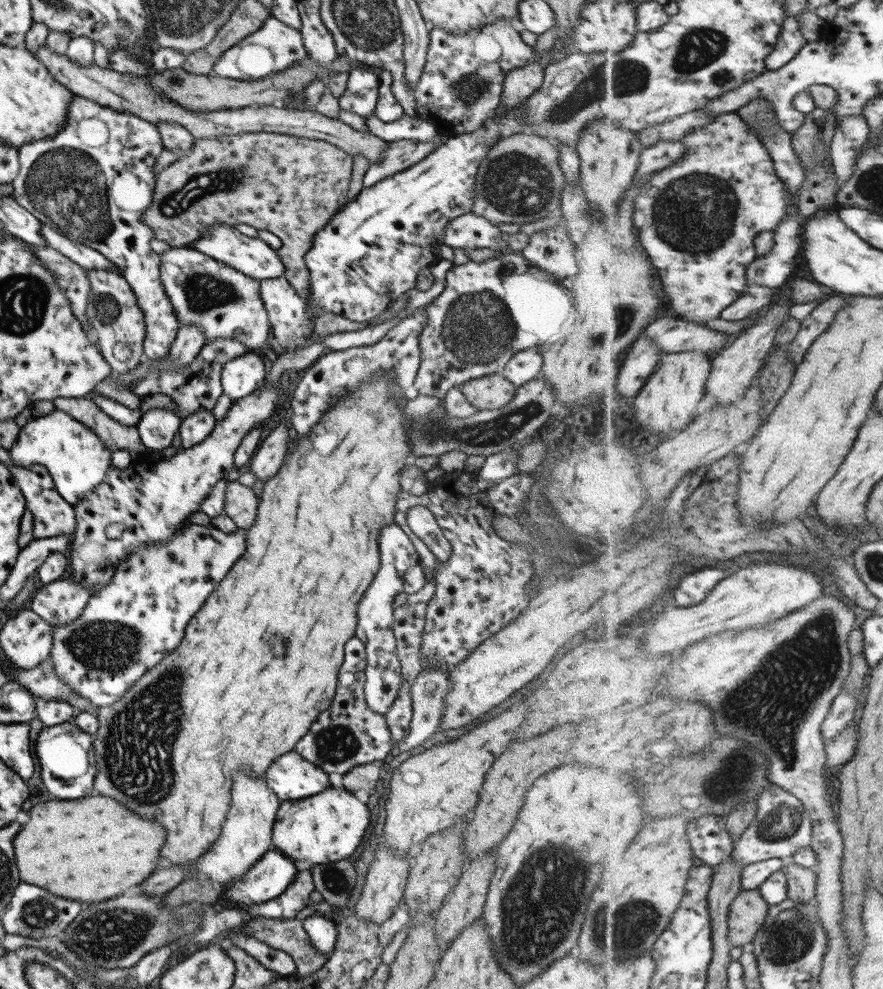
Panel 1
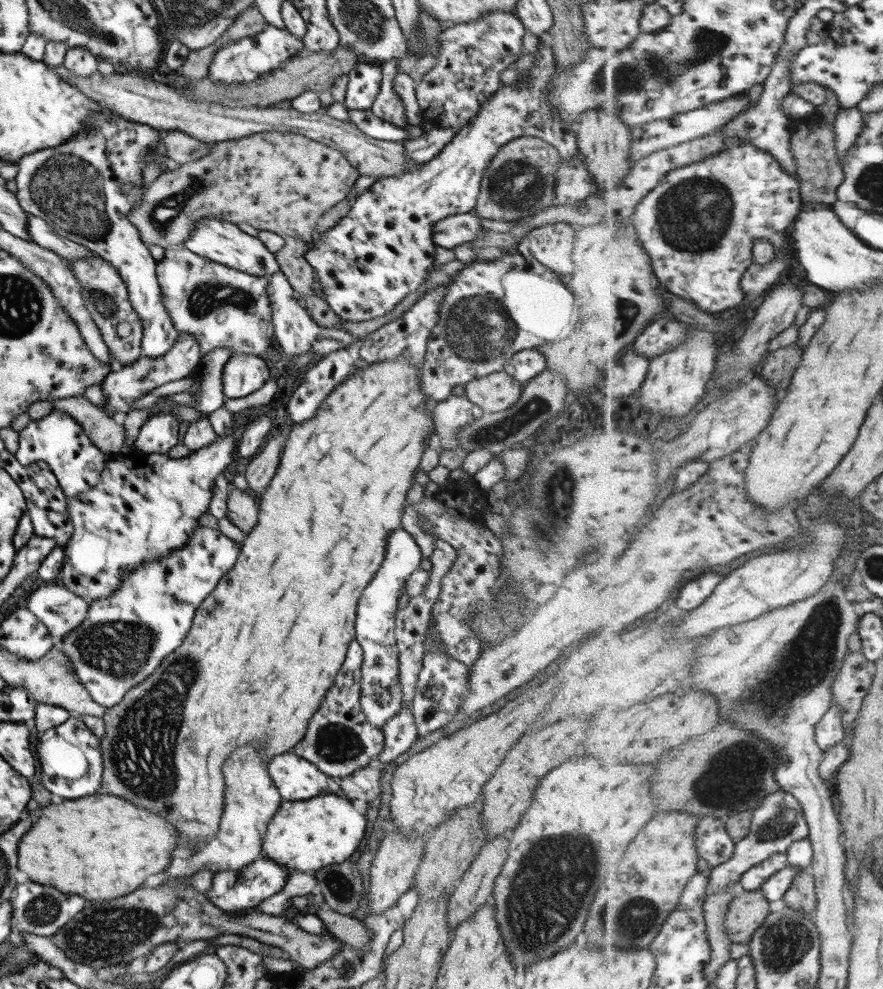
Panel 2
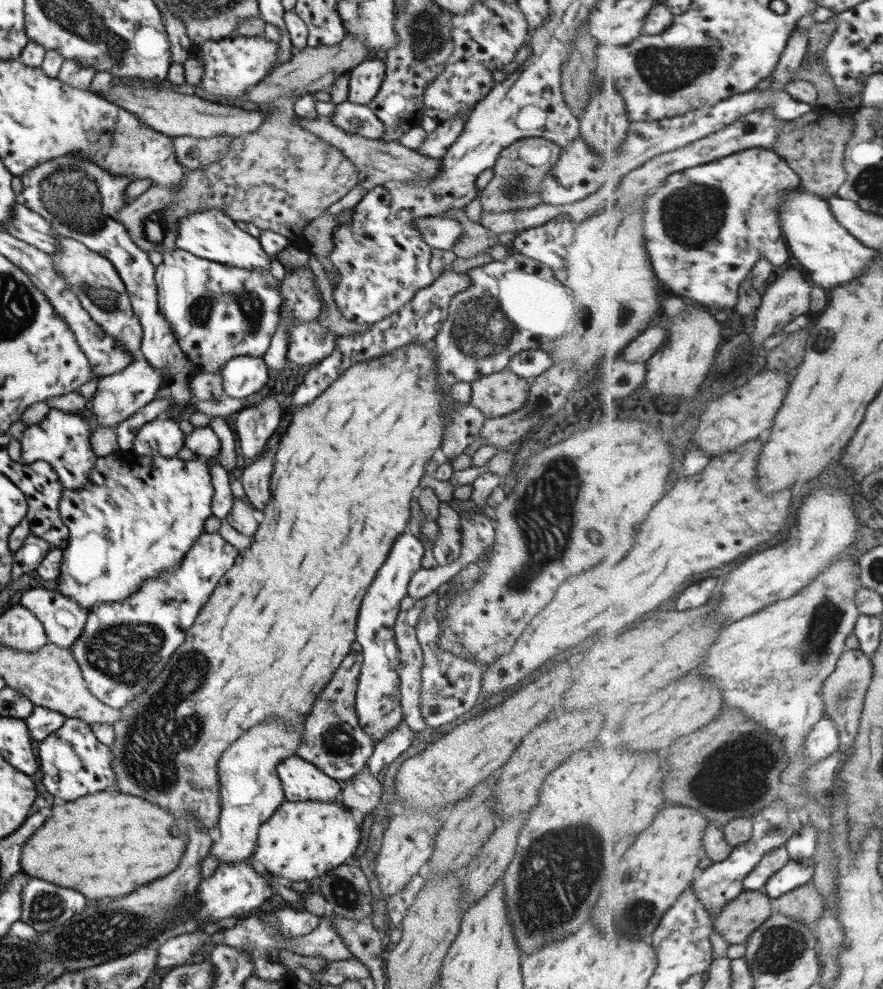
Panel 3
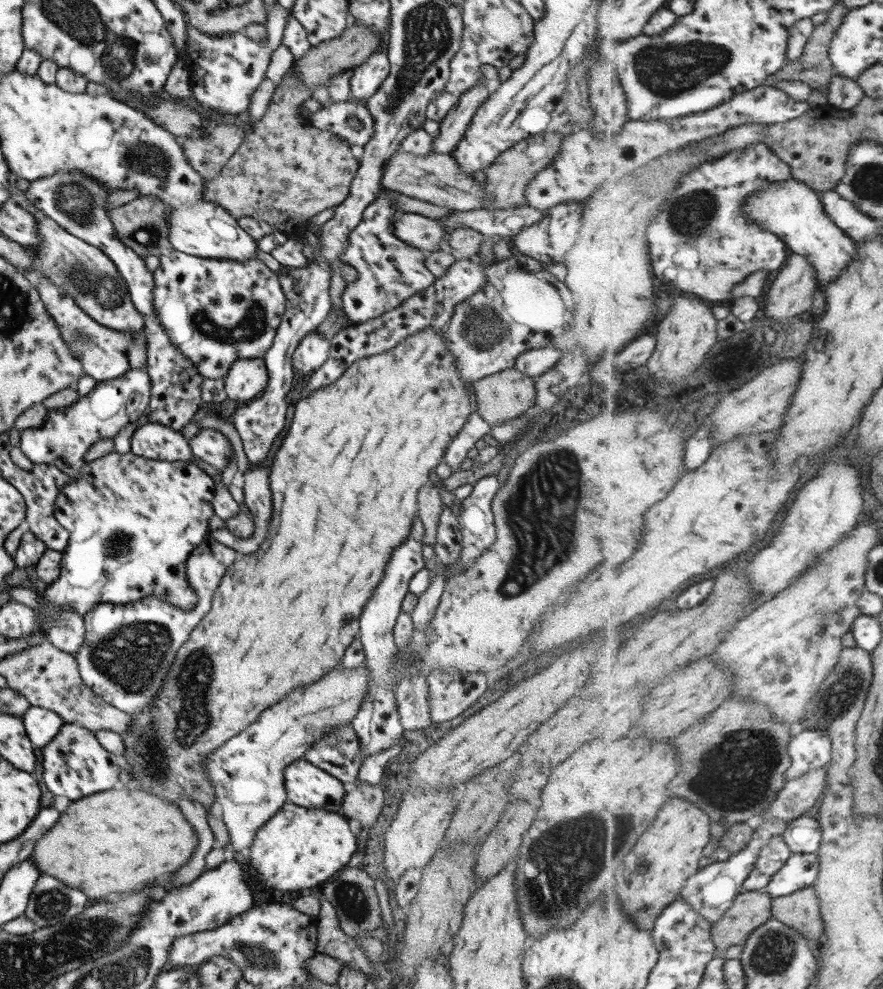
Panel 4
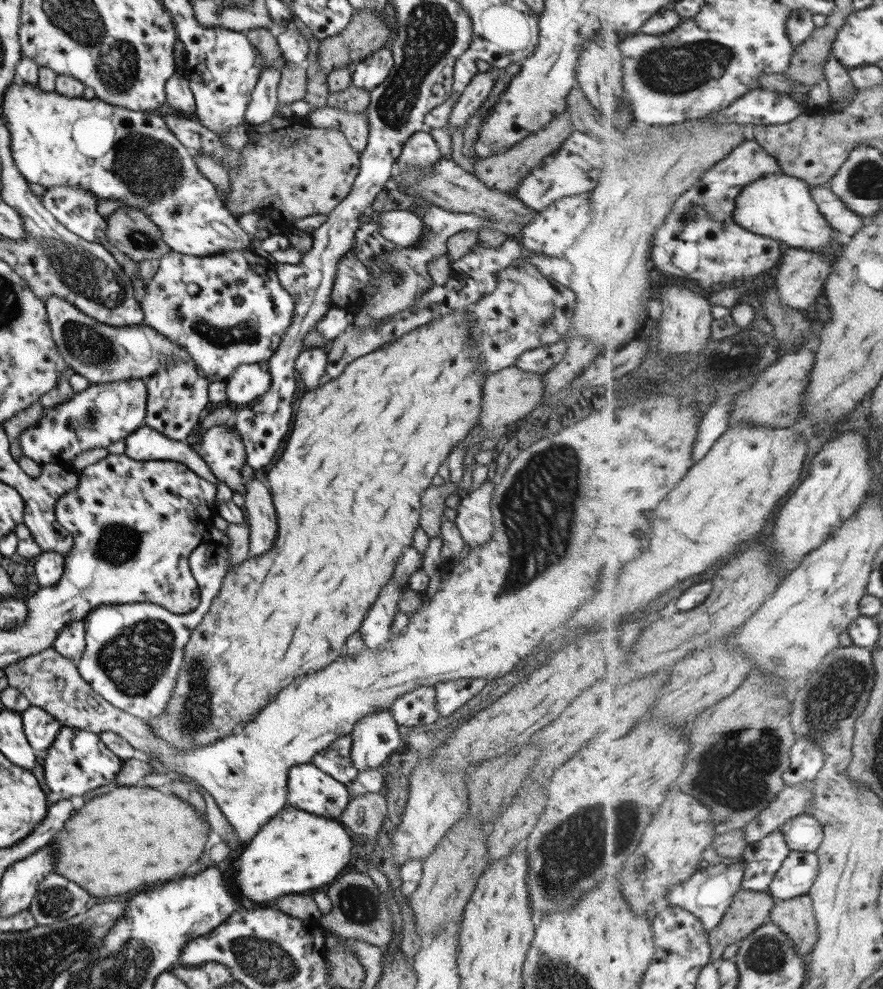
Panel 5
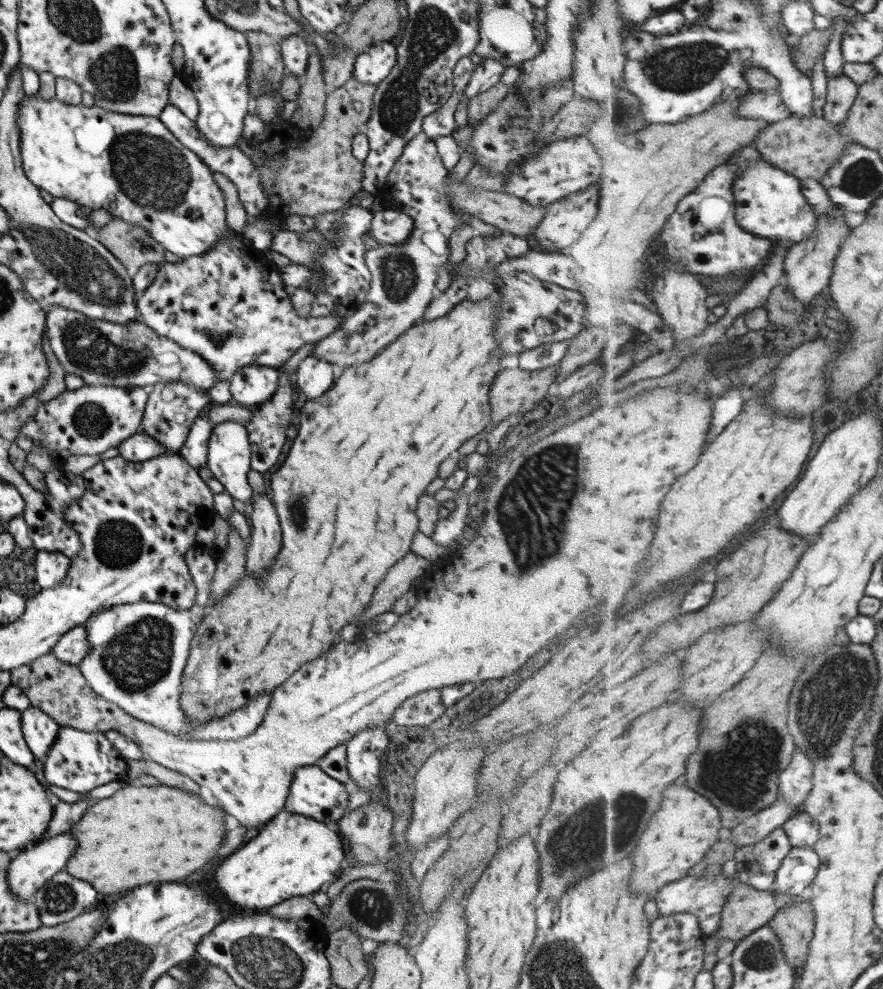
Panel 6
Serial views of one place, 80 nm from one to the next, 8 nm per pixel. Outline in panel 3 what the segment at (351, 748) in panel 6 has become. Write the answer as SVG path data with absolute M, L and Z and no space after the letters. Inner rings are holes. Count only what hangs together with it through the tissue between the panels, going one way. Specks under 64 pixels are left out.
M403 532L389 549L385 562L375 573L358 608L355 642L361 647L362 663L358 674L354 711L361 730L370 738L381 741L386 732L393 730L402 720L398 693L398 650L393 640L393 625L399 612L399 600L407 596L406 586L411 575L421 568L423 547L419 538Z

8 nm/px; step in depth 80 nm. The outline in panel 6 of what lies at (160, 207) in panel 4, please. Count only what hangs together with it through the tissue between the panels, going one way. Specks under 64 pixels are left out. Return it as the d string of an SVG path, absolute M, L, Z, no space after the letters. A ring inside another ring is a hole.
M112 218L97 228L93 237L125 268L141 268L144 264L159 263L166 252L144 228L127 224L120 218Z

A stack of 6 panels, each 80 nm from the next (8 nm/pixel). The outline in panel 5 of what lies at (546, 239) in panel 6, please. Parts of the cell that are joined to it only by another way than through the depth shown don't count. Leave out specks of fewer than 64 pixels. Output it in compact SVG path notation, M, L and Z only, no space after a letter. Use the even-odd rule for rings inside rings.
M588 194L568 196L548 204L541 212L525 224L517 241L525 254L561 257L563 251L579 236L588 221Z

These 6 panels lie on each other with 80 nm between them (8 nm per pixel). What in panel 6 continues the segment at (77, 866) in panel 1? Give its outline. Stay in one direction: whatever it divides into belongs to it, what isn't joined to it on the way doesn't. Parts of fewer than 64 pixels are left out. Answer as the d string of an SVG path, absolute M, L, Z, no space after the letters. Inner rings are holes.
M132 783L90 806L71 828L77 838L77 854L69 858L63 872L85 880L98 894L185 878L217 854L226 832L226 812L204 792L194 795L167 785Z

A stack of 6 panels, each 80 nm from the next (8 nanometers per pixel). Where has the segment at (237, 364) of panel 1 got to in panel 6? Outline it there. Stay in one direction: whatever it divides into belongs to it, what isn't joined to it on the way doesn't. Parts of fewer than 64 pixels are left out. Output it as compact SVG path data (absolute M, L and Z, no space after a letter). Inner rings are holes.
M250 365L237 370L228 381L233 404L259 406L275 393L277 372L265 366Z

